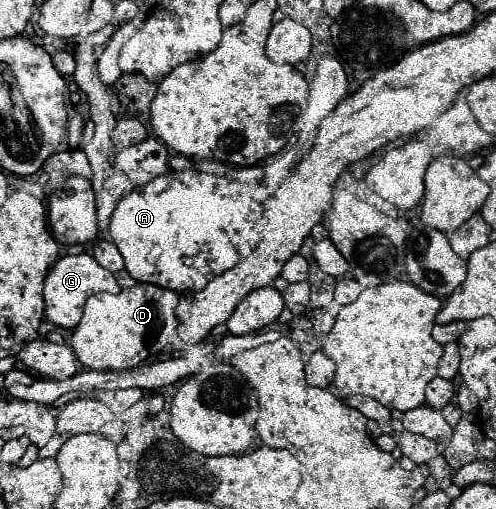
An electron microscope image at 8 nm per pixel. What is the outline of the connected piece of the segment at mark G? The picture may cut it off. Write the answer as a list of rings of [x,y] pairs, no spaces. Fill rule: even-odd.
[[[79,253],[79,255],[65,255],[61,257],[49,271],[47,279],[45,279],[45,313],[47,317],[63,327],[63,329],[71,329],[79,323],[81,315],[83,315],[83,307],[87,303],[87,299],[95,293],[119,293],[121,287],[115,281],[113,273],[103,269],[101,265],[97,265],[97,261],[87,255],[87,253]]]

